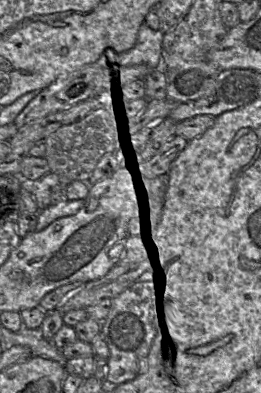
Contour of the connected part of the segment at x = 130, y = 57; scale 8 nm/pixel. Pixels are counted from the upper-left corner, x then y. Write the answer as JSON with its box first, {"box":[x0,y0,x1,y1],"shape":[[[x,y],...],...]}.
{"box":[95,23,164,70],"shape":[[[143,23],[139,29],[136,43],[131,50],[128,52],[108,52],[95,64],[102,67],[143,63],[153,70],[161,68],[163,38],[164,32],[153,30]]]}

